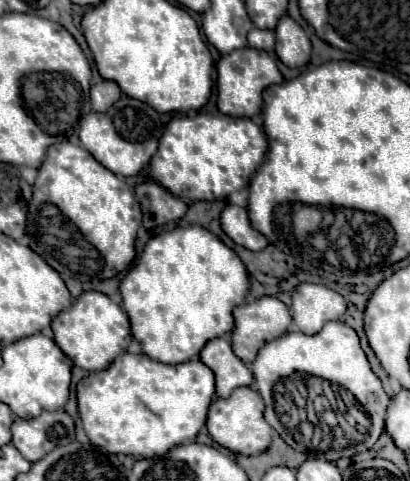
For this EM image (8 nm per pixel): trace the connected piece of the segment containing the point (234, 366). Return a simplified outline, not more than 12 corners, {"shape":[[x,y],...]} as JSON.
{"shape":[[224,338],[210,340],[200,360],[214,372],[220,398],[250,386],[252,370]]}

